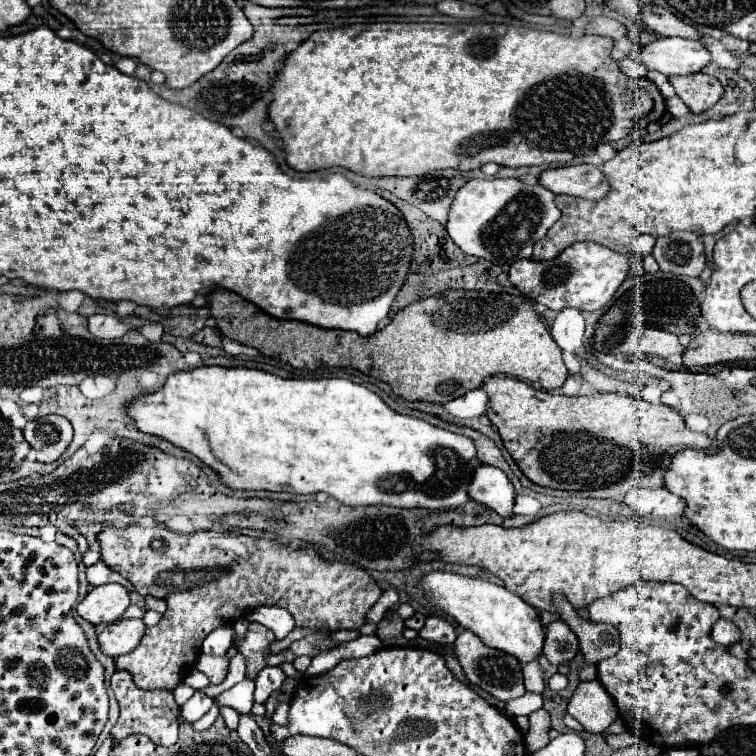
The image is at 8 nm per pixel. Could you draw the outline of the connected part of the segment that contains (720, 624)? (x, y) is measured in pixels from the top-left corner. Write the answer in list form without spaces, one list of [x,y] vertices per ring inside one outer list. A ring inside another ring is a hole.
[[[720,618],[718,622],[714,622],[714,628],[710,630],[710,638],[722,646],[728,646],[740,642],[740,630],[732,622]]]

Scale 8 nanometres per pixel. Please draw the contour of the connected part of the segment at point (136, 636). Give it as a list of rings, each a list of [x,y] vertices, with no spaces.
[[[122,620],[116,624],[106,624],[98,634],[100,650],[106,656],[122,656],[132,652],[146,632],[146,624],[142,620]]]

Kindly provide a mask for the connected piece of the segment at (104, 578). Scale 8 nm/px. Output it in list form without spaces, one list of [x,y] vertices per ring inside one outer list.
[[[96,562],[96,564],[88,566],[86,568],[86,580],[88,580],[90,586],[102,586],[102,584],[110,584],[110,582],[116,582],[116,584],[122,584],[122,586],[130,584],[118,572],[114,572],[112,568],[108,568],[104,562]]]

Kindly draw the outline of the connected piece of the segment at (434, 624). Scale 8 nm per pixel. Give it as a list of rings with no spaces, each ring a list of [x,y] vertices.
[[[430,616],[418,634],[420,638],[442,644],[442,646],[450,646],[456,640],[456,628],[448,620],[438,618],[438,616]]]

